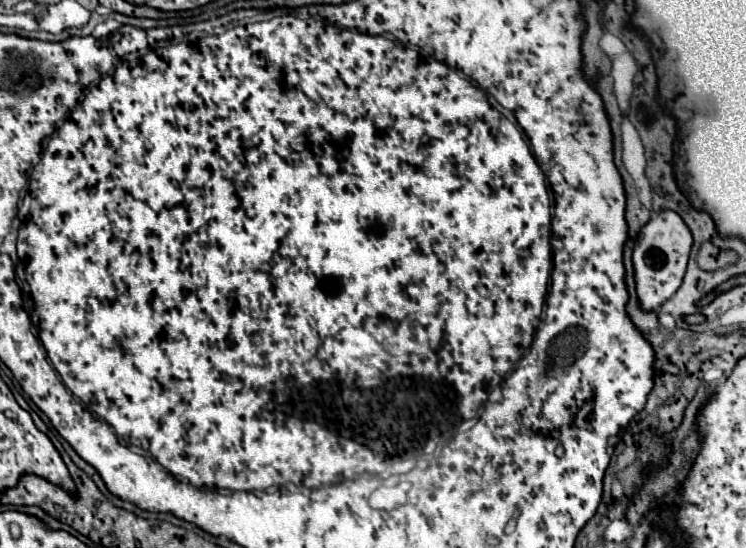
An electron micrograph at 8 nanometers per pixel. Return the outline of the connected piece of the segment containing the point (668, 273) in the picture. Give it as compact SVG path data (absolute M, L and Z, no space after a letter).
M661 211L651 215L649 223L639 233L633 249L635 285L643 311L659 311L659 307L679 289L685 275L691 245L691 231L687 231L687 225L683 223L683 219L679 219L679 215L675 215L675 211Z

